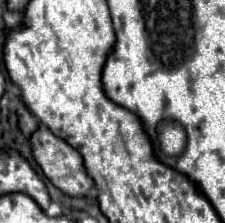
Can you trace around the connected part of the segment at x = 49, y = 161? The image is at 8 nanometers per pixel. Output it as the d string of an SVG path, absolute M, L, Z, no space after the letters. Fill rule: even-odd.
M41 126L31 136L33 156L45 176L69 196L85 196L93 186L93 178L83 166L83 156L49 128Z

